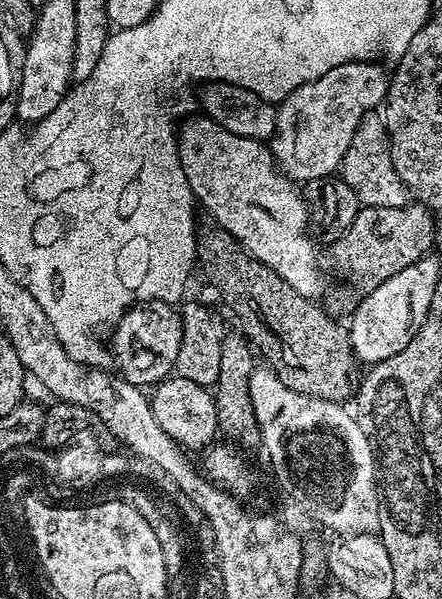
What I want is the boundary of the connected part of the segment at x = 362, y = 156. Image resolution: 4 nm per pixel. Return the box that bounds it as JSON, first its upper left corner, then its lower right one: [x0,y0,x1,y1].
[340,114,412,208]

